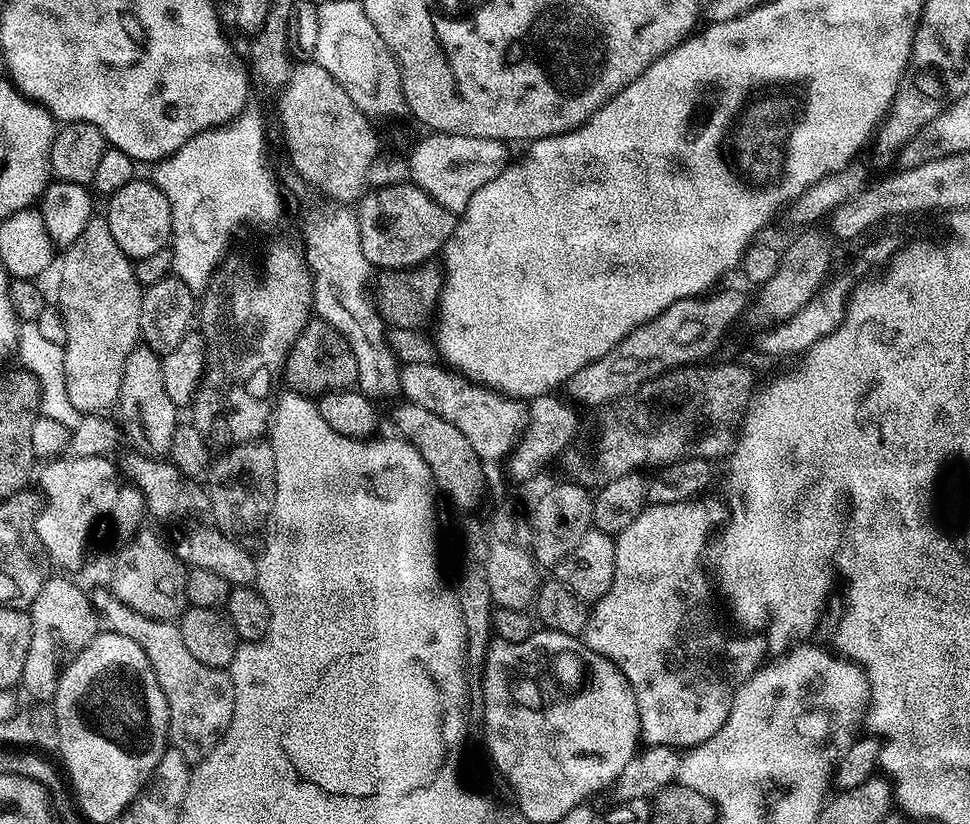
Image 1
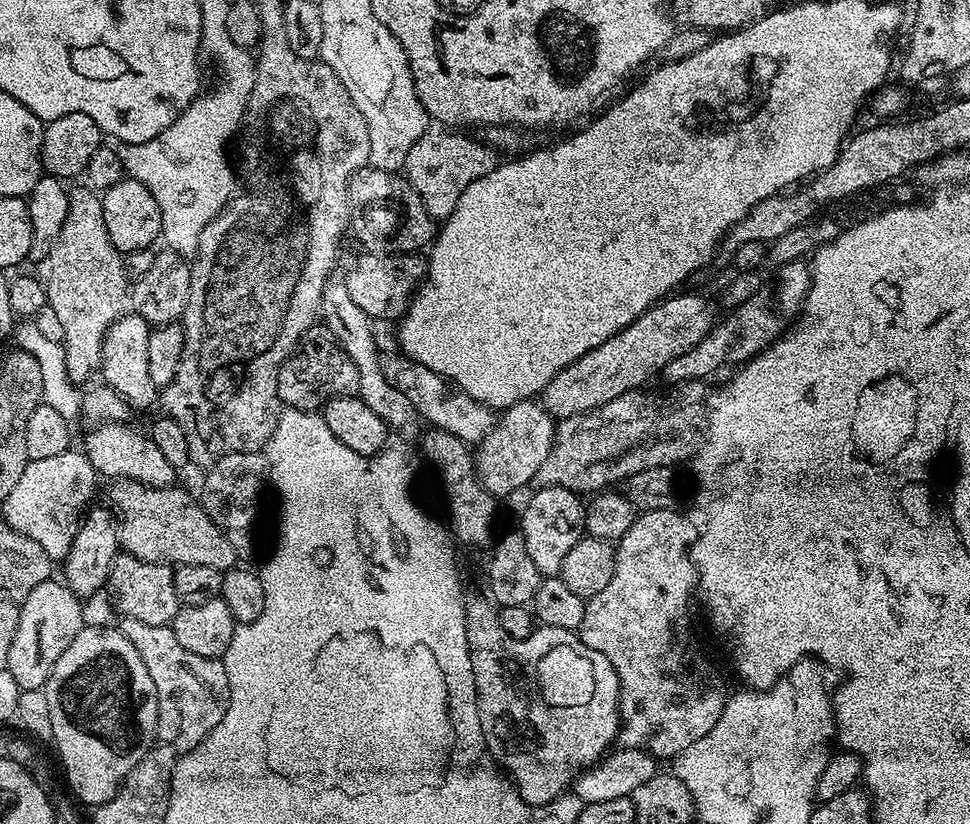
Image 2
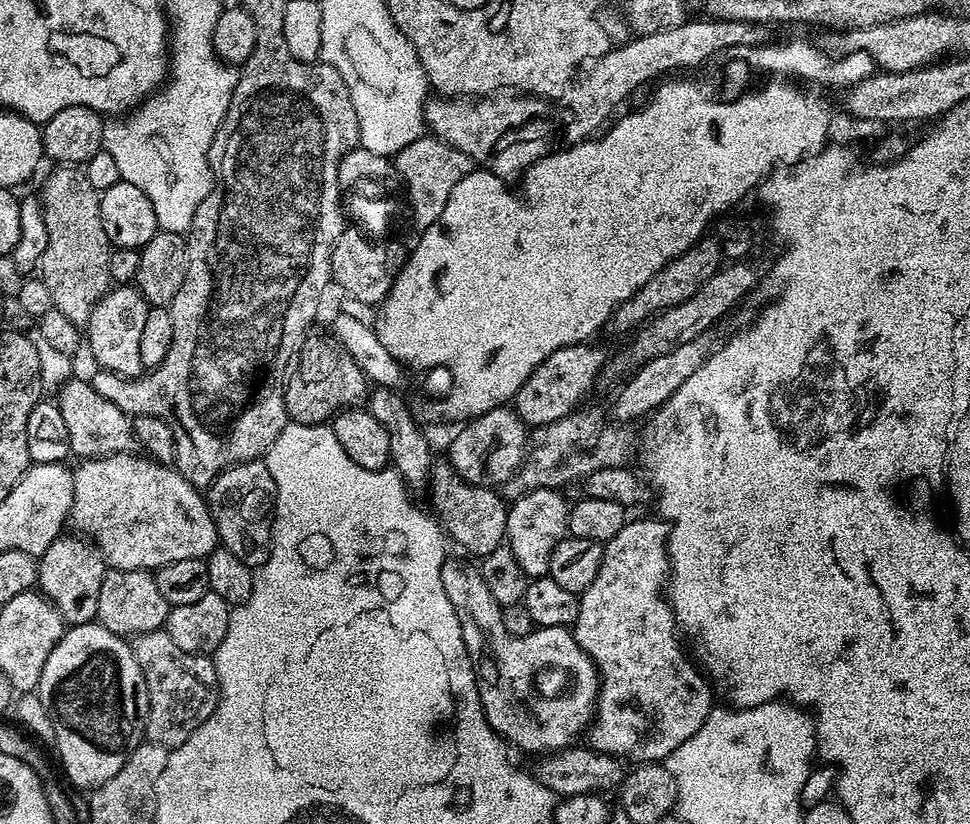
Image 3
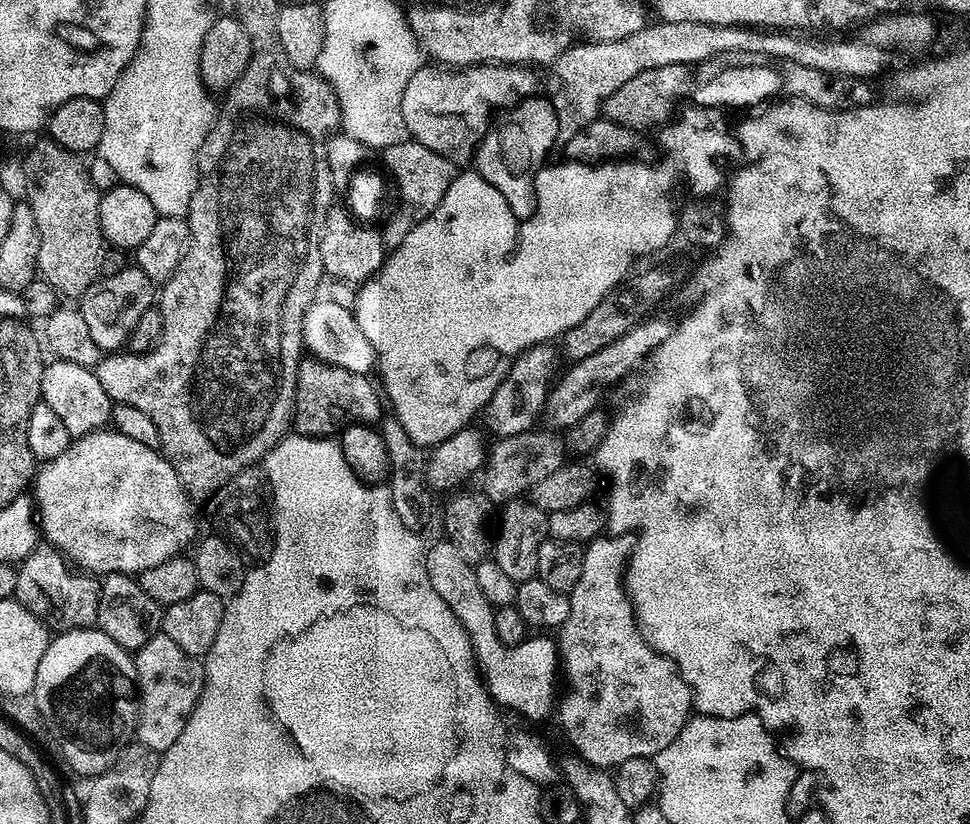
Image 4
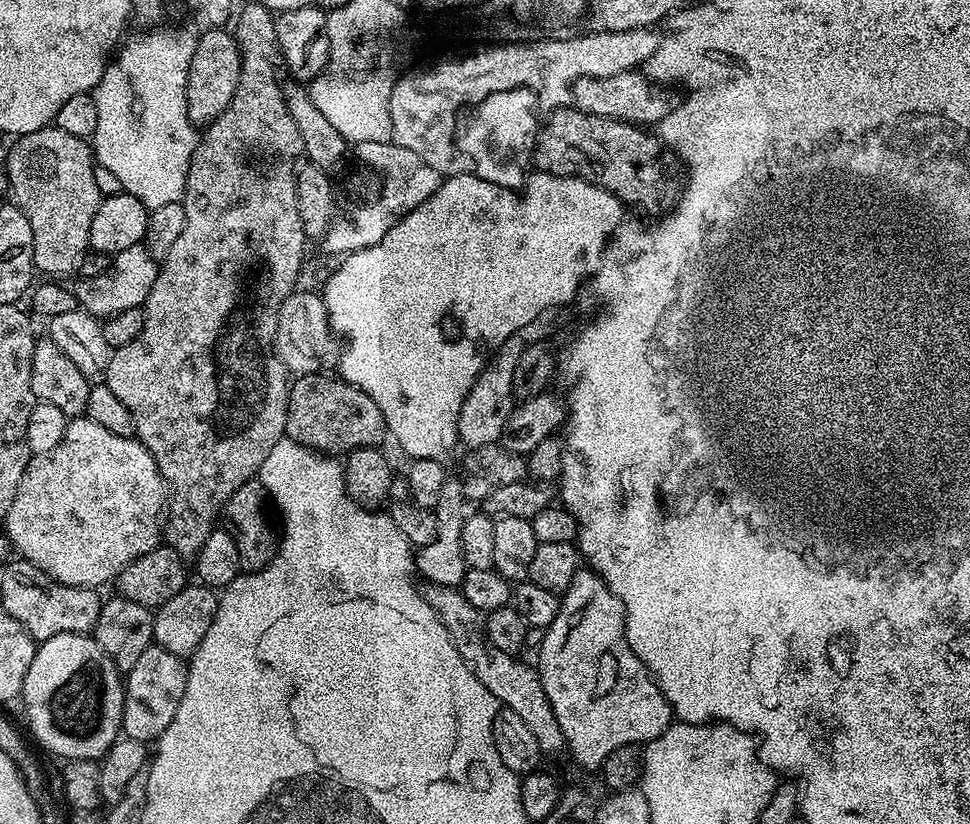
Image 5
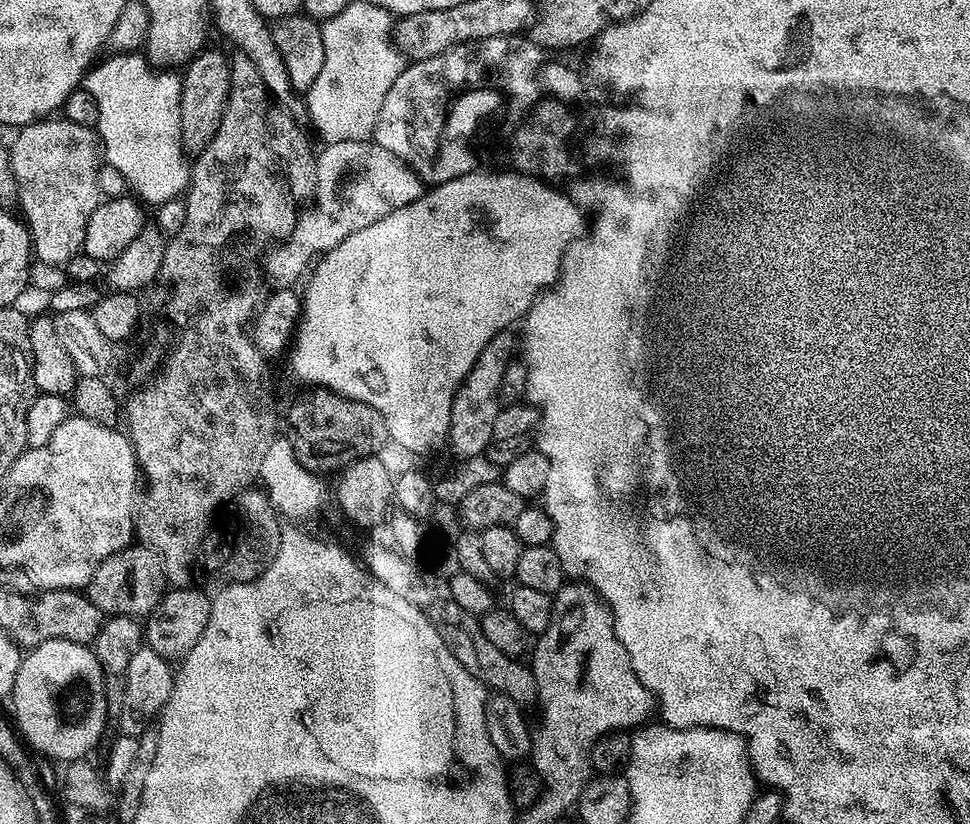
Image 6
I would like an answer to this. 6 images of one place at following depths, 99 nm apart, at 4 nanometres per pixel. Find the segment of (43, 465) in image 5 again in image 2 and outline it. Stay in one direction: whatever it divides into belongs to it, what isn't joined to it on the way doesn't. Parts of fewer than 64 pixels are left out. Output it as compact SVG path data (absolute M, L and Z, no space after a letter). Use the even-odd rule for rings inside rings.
M117 479L113 484L116 485L108 496L116 503L119 523L120 520L124 523L121 528L119 525L118 536L127 555L155 564L205 564L221 570L237 563L234 546L230 546L223 530L208 515L203 503L197 497L195 500L186 489L181 486L151 488L138 480Z

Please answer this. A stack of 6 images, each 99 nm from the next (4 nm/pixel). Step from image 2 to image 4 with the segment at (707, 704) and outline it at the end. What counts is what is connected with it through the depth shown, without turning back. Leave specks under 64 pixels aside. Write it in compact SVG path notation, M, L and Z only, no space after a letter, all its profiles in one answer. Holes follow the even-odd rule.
M605 534L591 540L584 548L584 557L582 558L582 574L578 578L578 583L572 587L572 591L568 593L568 601L570 602L570 618L566 618L566 622L558 629L558 664L562 669L562 680L568 683L568 689L563 689L562 695L558 700L558 712L560 708L560 724L564 727L564 732L568 735L568 740L573 744L575 751L588 764L593 764L599 768L607 768L615 770L622 762L626 762L626 758L638 758L639 756L647 756L655 758L662 750L666 750L666 746L670 746L670 742L674 742L674 738L678 738L678 734L682 734L682 726L686 726L686 722L693 715L694 705L692 702L692 688L684 681L682 674L674 666L674 662L670 658L666 658L660 652L655 652L651 646L642 638L640 628L636 625L636 613L632 610L632 602L628 598L626 585L624 582L624 574L628 566L628 558L632 555L634 540L628 534Z

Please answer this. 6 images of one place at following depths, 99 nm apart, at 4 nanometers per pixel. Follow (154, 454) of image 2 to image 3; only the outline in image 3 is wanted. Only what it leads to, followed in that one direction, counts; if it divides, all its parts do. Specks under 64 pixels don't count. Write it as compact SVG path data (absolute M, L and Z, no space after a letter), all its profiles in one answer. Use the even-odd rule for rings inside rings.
M68 379L58 393L62 418L70 429L73 457L117 456L119 452L132 452L137 447L138 441L135 432L132 431L129 413L114 406L114 402L102 398L102 394L98 394L98 390L94 390L94 386L87 379Z

